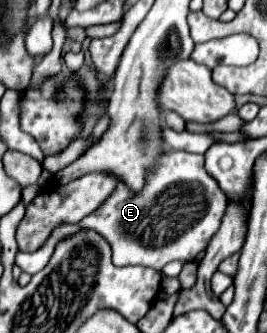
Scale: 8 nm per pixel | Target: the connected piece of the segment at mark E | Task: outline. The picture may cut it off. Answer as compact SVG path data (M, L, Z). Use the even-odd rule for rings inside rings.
M167 149L159 157L159 165L151 169L141 191L127 189L123 181L115 191L83 221L69 225L61 223L49 235L49 239L33 253L17 253L17 265L29 273L39 273L51 259L55 245L79 231L97 231L107 239L113 251L113 265L143 265L161 271L171 261L193 261L199 251L207 247L207 241L217 233L221 217L227 207L227 197L219 189L219 183L205 171L205 157Z

